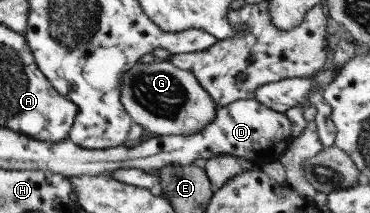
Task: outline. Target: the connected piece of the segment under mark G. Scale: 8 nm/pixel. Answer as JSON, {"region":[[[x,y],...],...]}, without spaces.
{"region":[[[169,60],[151,63],[136,62],[120,75],[120,103],[131,122],[150,132],[151,136],[187,135],[203,129],[215,115],[216,105],[187,70],[176,68]]]}

